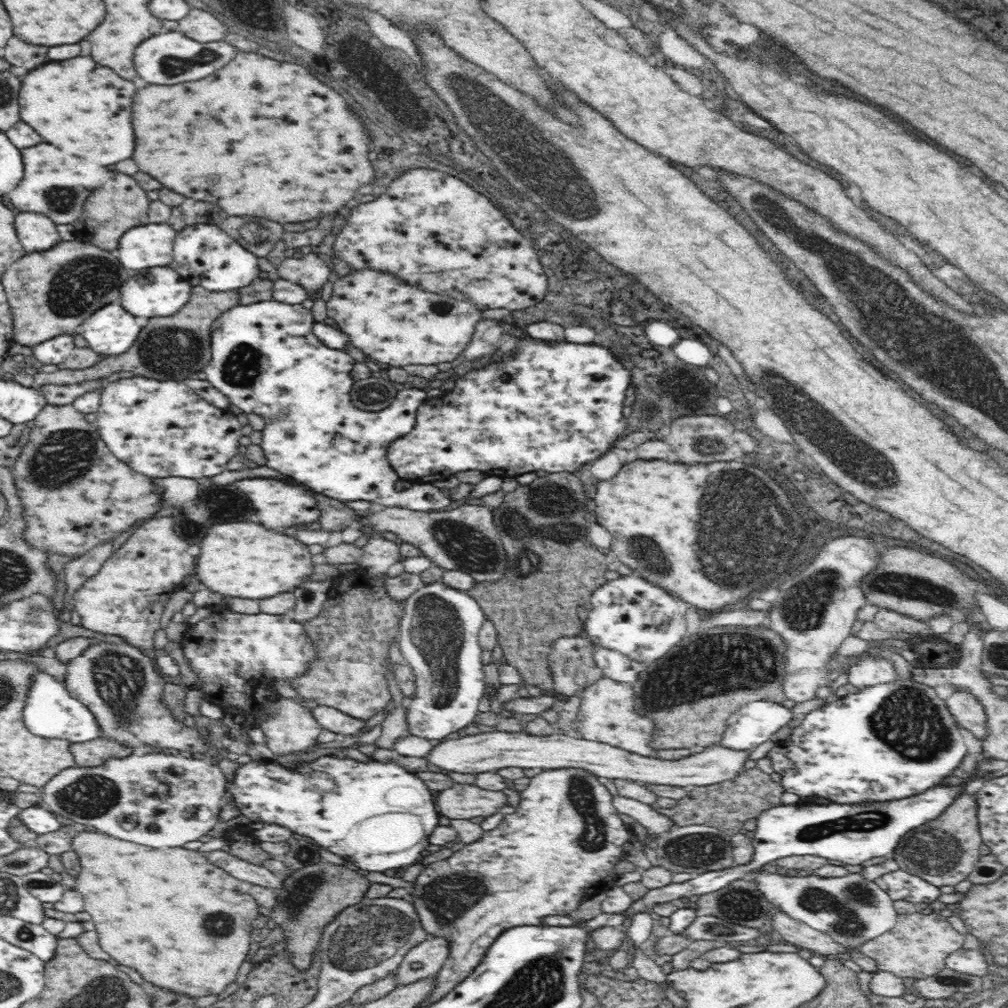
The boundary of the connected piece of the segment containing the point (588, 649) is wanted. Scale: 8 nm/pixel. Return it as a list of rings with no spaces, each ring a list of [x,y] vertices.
[[[578,636],[556,639],[550,663],[553,689],[557,693],[567,697],[580,694],[603,677],[592,657],[592,644],[590,639]]]

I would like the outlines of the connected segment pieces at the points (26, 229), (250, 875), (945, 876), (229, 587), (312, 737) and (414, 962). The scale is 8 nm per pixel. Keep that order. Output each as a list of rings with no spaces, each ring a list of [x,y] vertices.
[[[16,214],[16,234],[26,252],[54,248],[61,240],[56,225],[44,214]]]
[[[222,849],[204,852],[204,856],[221,870],[228,872],[234,878],[245,881],[251,886],[258,885],[272,892],[283,889],[283,878],[274,874],[262,865],[246,862],[228,851]]]
[[[962,793],[940,817],[904,834],[899,844],[892,856],[898,862],[899,868],[908,871],[908,874],[918,875],[936,887],[955,887],[964,882],[977,866],[977,859],[981,857],[980,846],[983,844],[979,818],[976,818],[975,795]]]
[[[254,522],[214,524],[202,540],[196,574],[204,586],[224,596],[262,600],[288,592],[312,574],[312,554],[306,544],[276,534]]]
[[[281,698],[268,704],[268,718],[259,728],[265,736],[265,744],[278,754],[300,752],[316,745],[323,726],[313,717],[310,709],[298,705],[291,699]]]
[[[431,937],[420,943],[402,959],[396,970],[397,984],[410,984],[435,976],[449,955],[450,941],[444,937]]]

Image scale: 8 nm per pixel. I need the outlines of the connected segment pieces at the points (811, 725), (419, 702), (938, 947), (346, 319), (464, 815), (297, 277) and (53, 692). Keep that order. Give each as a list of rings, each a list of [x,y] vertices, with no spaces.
[[[898,678],[888,684],[860,689],[858,694],[850,694],[810,712],[801,726],[793,728],[791,736],[774,745],[767,756],[772,761],[773,769],[782,776],[779,784],[785,792],[804,797],[820,796],[840,804],[854,804],[898,800],[942,784],[942,780],[960,766],[972,746],[971,740],[960,734],[939,689],[912,679]]]
[[[440,581],[423,585],[405,600],[398,644],[402,656],[415,675],[415,692],[406,703],[406,723],[410,734],[437,744],[448,739],[450,734],[474,724],[478,703],[487,685],[484,682],[484,663],[478,642],[479,630],[485,619],[485,612],[475,598],[466,591],[456,590]]]
[[[939,913],[900,914],[896,926],[853,951],[864,954],[876,962],[876,972],[891,972],[900,978],[925,979],[947,970],[945,959],[963,948],[965,936],[952,927]]]
[[[371,268],[352,270],[333,283],[333,293],[326,301],[327,316],[338,323],[338,328],[350,337],[350,342],[359,348],[368,359],[390,367],[405,367],[407,364],[455,363],[472,338],[474,324],[481,319],[481,310],[471,300],[455,299],[425,291],[414,284],[404,283],[398,275]]]
[[[454,783],[450,788],[443,790],[435,796],[435,803],[438,804],[440,814],[448,818],[468,820],[483,816],[484,818],[500,812],[503,806],[508,805],[508,796],[503,791],[484,790],[475,784]]]
[[[313,249],[299,259],[286,257],[279,265],[277,273],[280,278],[304,287],[311,294],[322,291],[324,284],[328,282],[332,271],[328,261],[329,259]]]
[[[43,671],[34,675],[34,684],[31,685],[27,704],[23,708],[23,721],[27,729],[37,737],[64,739],[71,743],[100,738],[95,714],[68,692],[64,682]]]

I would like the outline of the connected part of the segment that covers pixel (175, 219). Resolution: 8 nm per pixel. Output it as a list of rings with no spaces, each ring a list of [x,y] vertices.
[[[185,198],[177,207],[171,207],[171,218],[167,223],[177,231],[190,224],[222,224],[228,215],[216,203]]]

